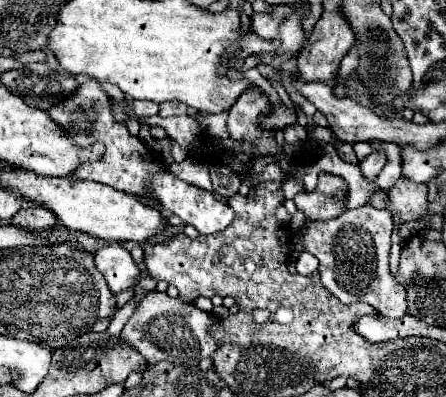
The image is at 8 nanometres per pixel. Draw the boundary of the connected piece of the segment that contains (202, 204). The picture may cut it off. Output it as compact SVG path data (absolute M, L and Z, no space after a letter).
M82 79L82 89L78 89L78 93L74 93L74 97L60 101L52 109L48 109L48 115L68 131L70 139L76 145L86 147L96 141L106 145L106 155L96 163L80 165L80 169L74 173L74 177L86 179L86 181L98 181L98 183L110 185L118 191L132 193L132 195L144 195L144 193L152 191L156 201L166 211L178 215L182 219L182 223L194 225L202 235L224 231L234 221L232 207L228 203L218 201L212 193L198 189L194 185L188 185L188 183L176 179L172 173L168 173L164 169L164 165L160 165L160 161L150 153L150 149L138 137L132 137L124 125L114 121L112 105L110 105L110 101L106 101L106 97L108 97L108 93L104 93L94 79Z

